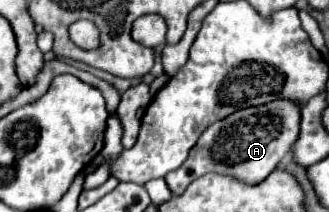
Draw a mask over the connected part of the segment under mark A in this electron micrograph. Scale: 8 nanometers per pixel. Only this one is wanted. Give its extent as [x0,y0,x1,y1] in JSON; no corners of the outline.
[164,99,300,195]

